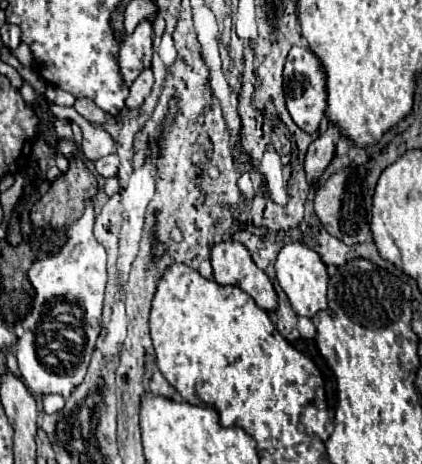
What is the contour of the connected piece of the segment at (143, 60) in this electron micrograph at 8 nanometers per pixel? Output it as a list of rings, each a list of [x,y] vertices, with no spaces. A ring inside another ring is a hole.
[[[142,21],[138,29],[124,39],[120,47],[120,57],[118,57],[118,67],[120,75],[126,85],[132,85],[134,79],[144,71],[150,69],[152,63],[152,23]]]

